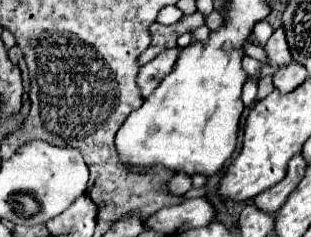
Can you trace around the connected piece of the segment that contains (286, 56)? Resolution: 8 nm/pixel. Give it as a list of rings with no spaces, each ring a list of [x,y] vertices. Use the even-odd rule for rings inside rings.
[[[283,27],[273,31],[273,35],[269,37],[269,41],[265,45],[265,51],[269,55],[271,65],[287,65],[287,63],[291,63],[291,51],[289,51]]]

